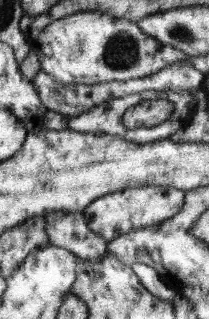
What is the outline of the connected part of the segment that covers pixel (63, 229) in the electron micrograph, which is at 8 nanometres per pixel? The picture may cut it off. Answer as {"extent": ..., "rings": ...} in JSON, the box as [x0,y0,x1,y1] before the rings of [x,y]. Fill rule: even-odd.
{"extent":[44,211,108,262],"rings":[[[54,211],[44,215],[45,231],[53,246],[64,248],[80,261],[94,262],[108,253],[107,240],[92,231],[82,211]]]}

